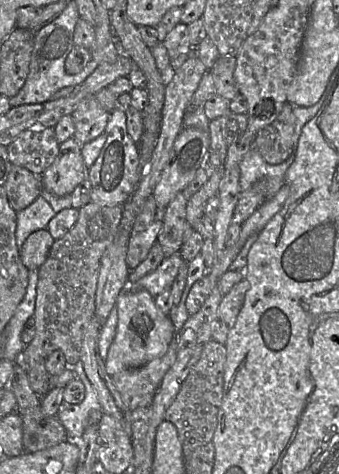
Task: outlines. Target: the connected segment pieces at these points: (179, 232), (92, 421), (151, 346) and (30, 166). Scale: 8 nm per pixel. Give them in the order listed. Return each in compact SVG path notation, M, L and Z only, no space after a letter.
M179 192L166 207L163 228L157 237L165 258L179 252L183 244L184 231L189 228L186 219L187 202L188 199Z
M79 360L74 366L68 367L74 370L76 378L83 383L85 398L79 404L62 401L57 417L65 428L69 440L77 441L87 426L99 425L104 412L95 389L85 373L82 361Z
M147 290L123 291L119 294L115 307L118 311L116 334L104 361L106 372L110 376L126 369L144 366L166 354L172 339L179 331L176 331L169 315L156 306L155 297Z
M32 126L22 131L6 147L12 165L41 176L56 159L59 145L53 127Z

